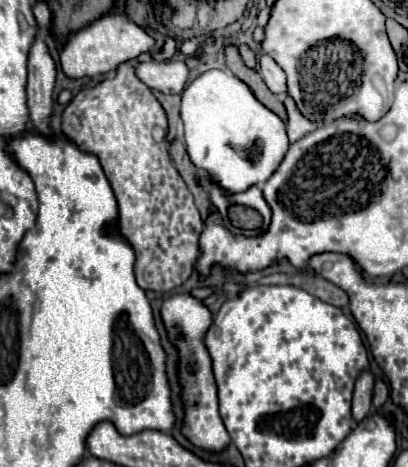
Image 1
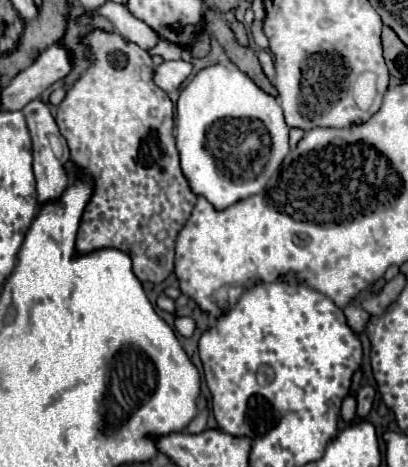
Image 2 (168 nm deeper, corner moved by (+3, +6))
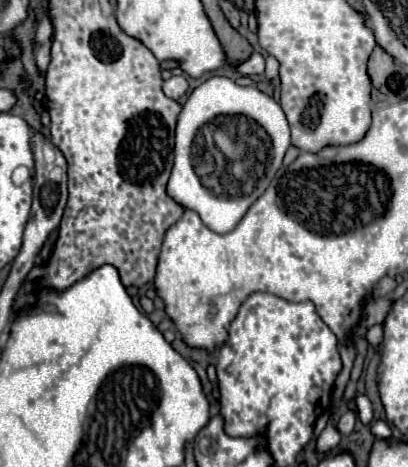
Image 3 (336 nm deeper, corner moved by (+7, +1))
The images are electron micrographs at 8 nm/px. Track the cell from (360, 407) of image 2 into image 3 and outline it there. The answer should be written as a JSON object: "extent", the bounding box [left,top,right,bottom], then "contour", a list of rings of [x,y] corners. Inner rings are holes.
{"extent":[338,409,356,435],"contour":[[[348,409],[348,411],[340,417],[338,431],[340,431],[342,435],[348,435],[348,433],[352,433],[352,431],[354,431],[354,423],[356,423],[356,411]]]}

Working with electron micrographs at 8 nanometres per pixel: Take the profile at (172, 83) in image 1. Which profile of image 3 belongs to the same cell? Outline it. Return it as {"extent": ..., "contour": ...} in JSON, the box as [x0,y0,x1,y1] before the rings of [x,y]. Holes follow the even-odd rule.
{"extent":[162,75,188,99],"contour":[[[174,75],[174,77],[170,77],[170,79],[164,81],[162,91],[170,99],[180,99],[188,91],[188,81],[184,79],[184,75]]]}

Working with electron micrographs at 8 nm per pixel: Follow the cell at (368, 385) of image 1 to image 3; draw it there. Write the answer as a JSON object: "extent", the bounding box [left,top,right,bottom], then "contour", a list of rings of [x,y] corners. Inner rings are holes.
{"extent":[316,425,340,451],"contour":[[[328,425],[328,429],[324,429],[320,433],[320,437],[316,439],[316,447],[318,451],[328,451],[332,447],[336,447],[340,443],[340,431],[334,425]]]}

